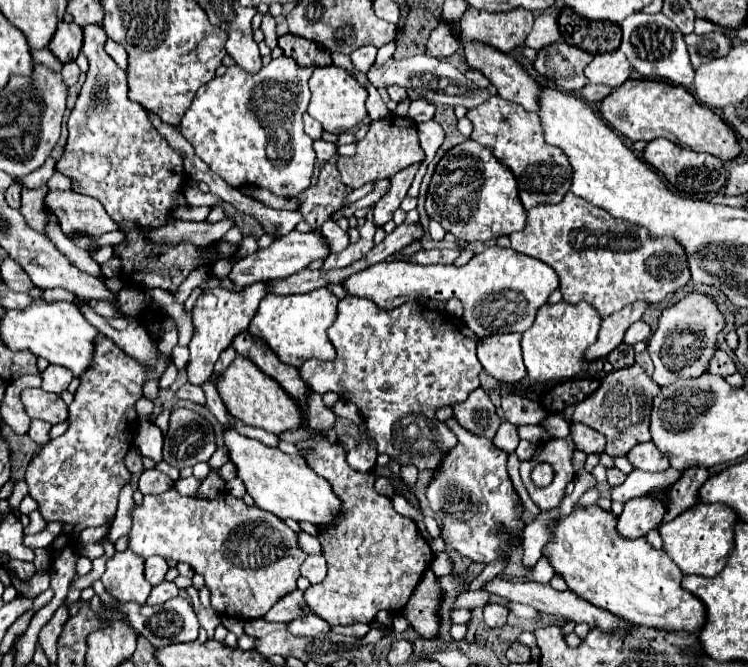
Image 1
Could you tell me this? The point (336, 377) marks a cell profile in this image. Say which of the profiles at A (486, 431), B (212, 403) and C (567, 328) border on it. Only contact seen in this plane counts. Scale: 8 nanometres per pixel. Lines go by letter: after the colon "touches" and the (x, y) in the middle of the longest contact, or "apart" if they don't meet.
A: touches (466, 398)
B: apart
C: apart

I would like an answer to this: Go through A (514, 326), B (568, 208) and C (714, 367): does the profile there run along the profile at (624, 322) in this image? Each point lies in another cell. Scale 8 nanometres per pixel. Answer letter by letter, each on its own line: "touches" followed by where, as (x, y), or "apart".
A: apart
B: touches (627, 304)
C: apart

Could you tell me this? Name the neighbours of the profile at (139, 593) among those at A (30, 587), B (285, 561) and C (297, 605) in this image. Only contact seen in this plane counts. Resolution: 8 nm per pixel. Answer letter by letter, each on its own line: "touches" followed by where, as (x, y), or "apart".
A: apart
B: touches (136, 554)
C: apart

